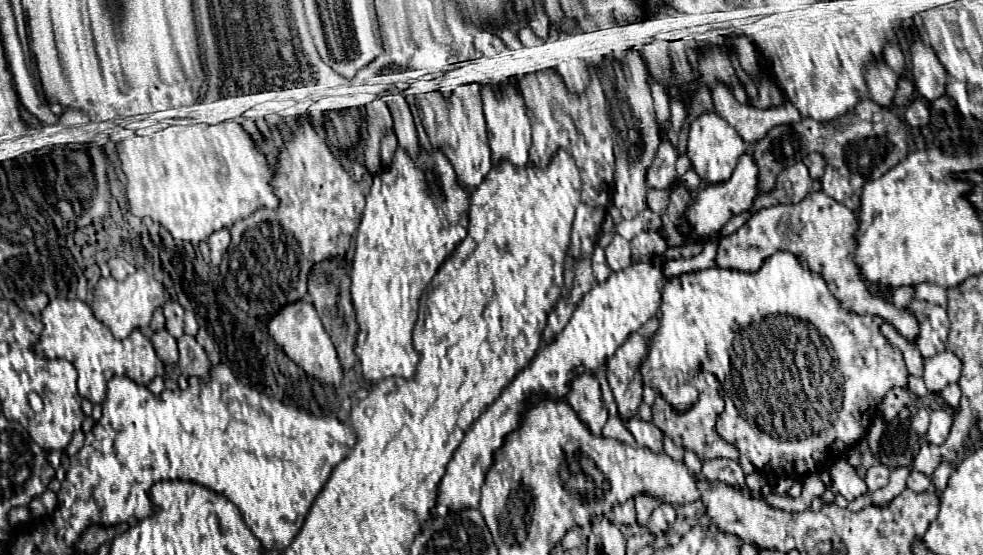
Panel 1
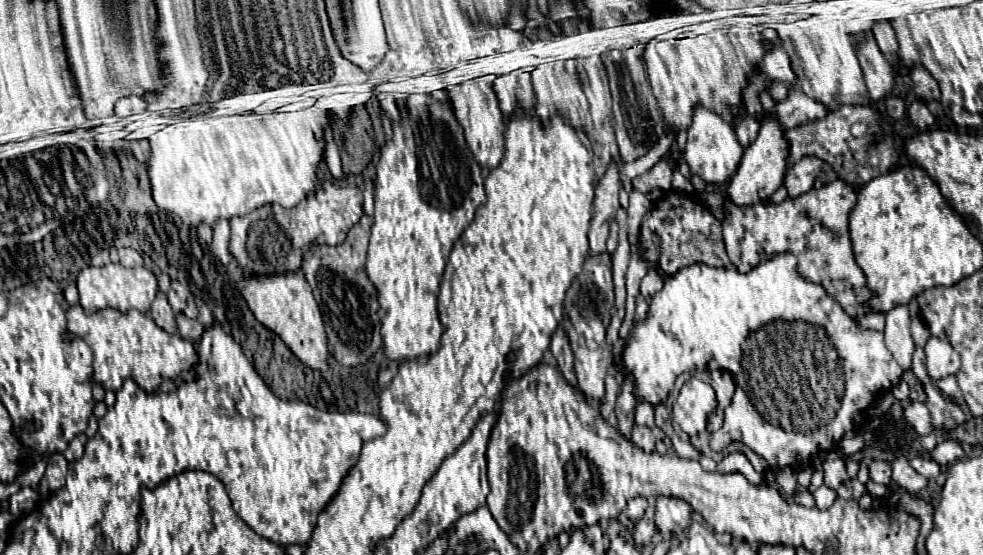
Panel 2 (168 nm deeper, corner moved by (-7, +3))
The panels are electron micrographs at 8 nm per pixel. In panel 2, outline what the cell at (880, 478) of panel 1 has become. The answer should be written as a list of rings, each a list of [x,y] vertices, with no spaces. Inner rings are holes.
[[[872,461],[870,463],[870,479],[874,483],[884,483],[888,485],[890,483],[890,465],[886,461]]]

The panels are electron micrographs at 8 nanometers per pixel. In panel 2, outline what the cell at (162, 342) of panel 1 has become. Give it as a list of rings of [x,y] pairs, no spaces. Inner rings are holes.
[[[158,291],[156,299],[152,301],[150,315],[152,315],[152,319],[156,321],[156,325],[158,325],[158,327],[162,327],[162,329],[166,329],[168,333],[176,333],[176,331],[178,331],[178,329],[176,329],[174,311],[172,311],[172,307],[170,307],[168,299],[166,299],[166,293]]]

